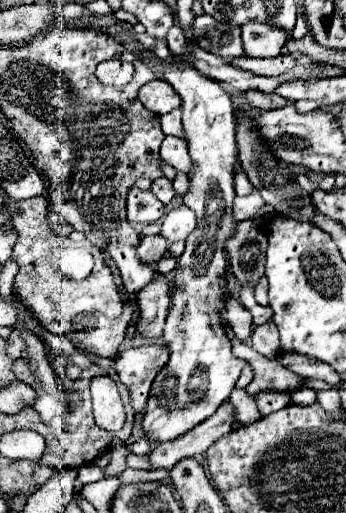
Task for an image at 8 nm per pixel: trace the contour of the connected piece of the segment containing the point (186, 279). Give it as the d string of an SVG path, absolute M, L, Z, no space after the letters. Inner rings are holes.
M176 60L174 64L166 64L164 76L182 99L184 140L194 162L194 168L188 174L190 188L182 196L182 204L196 212L198 226L186 238L184 254L178 258L176 270L172 272L172 302L162 336L164 346L170 350L170 358L154 378L142 420L142 428L150 440L156 442L174 440L182 432L188 432L202 420L210 418L234 390L242 368L248 366L246 360L240 360L232 354L232 342L226 336L226 328L222 324L228 288L228 256L224 244L234 236L238 226L232 210L232 202L236 198L234 176L238 170L234 104L218 82L202 76L188 62ZM196 368L208 372L208 388L200 400L188 402L188 376L192 376Z

